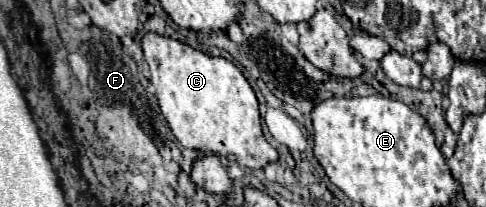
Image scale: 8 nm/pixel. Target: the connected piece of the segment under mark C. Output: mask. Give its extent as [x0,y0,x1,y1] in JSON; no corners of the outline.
[142,32,278,170]

